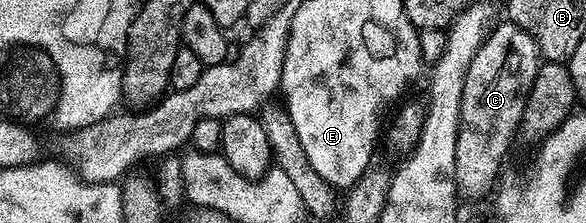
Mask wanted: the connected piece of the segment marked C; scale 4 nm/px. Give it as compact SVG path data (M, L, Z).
M503 21L477 49L465 73L455 157L455 190L467 199L479 199L496 186L495 178L511 147L515 130L520 130L541 56L533 36L513 22Z

